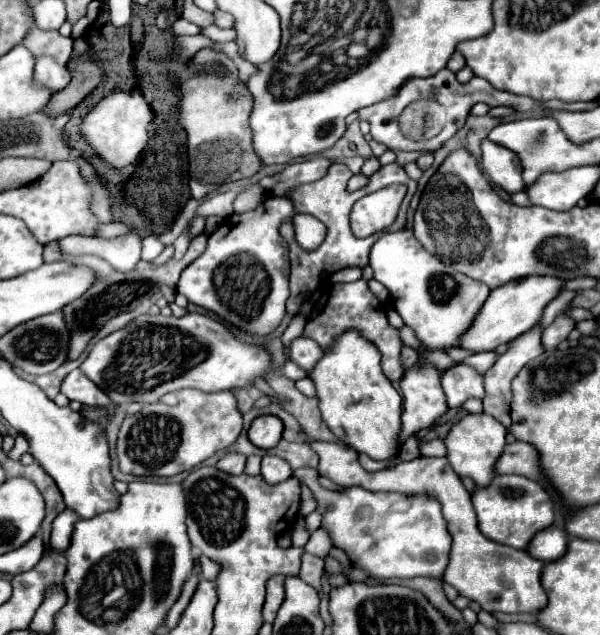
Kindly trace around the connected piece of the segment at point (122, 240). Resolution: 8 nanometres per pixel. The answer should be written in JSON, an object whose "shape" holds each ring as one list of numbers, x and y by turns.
{"shape":[[136,233,120,235,114,239,102,237,84,237,84,235,70,235,58,241,60,251,66,255,96,255,108,261,116,271,132,271,140,261,142,239]]}

